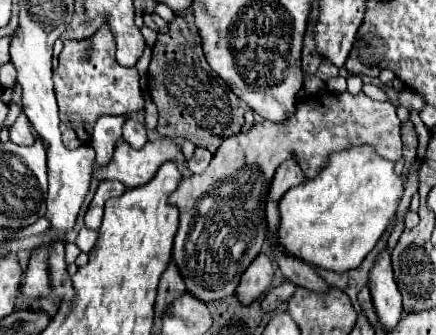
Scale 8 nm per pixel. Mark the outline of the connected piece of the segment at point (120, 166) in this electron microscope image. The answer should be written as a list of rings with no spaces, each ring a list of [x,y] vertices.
[[[161,138],[155,142],[147,142],[141,150],[131,148],[127,142],[117,144],[115,154],[103,170],[95,170],[95,178],[103,180],[119,180],[125,188],[137,188],[147,184],[161,164],[175,162],[181,174],[187,172],[187,164],[181,152],[181,146],[173,140]]]

